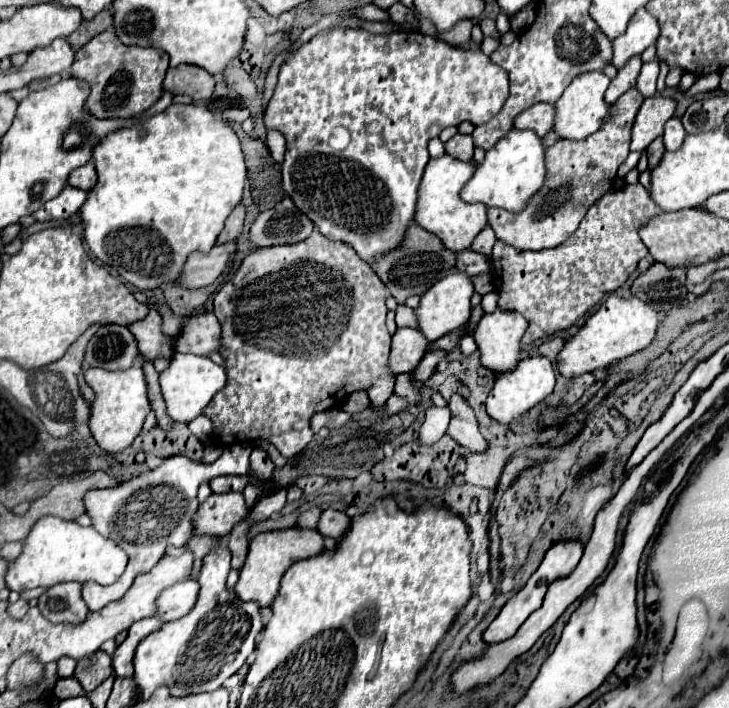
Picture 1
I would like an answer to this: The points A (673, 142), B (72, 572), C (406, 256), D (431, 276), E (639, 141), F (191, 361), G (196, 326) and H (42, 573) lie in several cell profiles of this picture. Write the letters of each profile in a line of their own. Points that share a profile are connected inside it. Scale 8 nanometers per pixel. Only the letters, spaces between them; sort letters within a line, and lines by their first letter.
A
B H
C D
E
F
G

